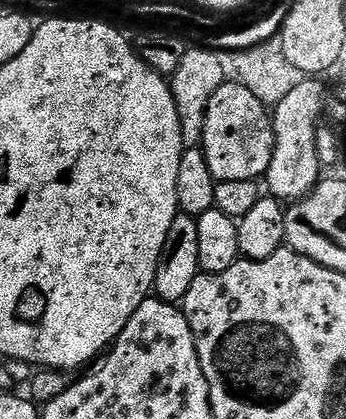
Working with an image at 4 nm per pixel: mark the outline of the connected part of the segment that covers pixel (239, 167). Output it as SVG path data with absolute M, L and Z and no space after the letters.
M224 81L209 91L209 100L205 103L205 120L203 121L203 133L201 134L200 148L207 157L207 166L211 169L211 177L215 177L218 183L223 181L251 181L252 179L260 180L267 173L267 169L271 165L271 153L273 152L273 120L271 118L270 108L263 102L259 101L259 97L255 97L255 93L251 93L251 89L247 89L243 85L232 81Z

